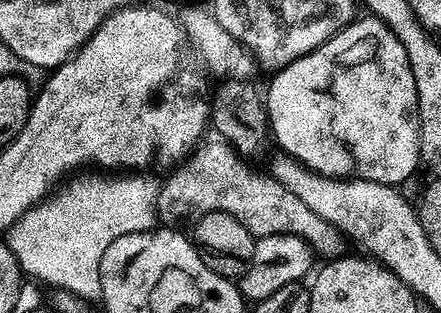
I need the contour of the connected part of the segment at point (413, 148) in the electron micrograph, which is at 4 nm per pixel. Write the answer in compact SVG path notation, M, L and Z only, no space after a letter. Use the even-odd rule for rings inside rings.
M358 17L348 23L342 31L336 31L321 47L316 47L311 53L291 61L287 66L272 76L269 88L264 88L263 102L265 114L269 116L269 131L277 138L277 143L282 147L284 154L290 160L296 161L303 167L327 175L331 179L366 179L376 183L401 185L404 179L409 179L416 169L417 163L422 162L421 157L421 118L419 117L419 97L415 89L415 73L411 73L411 61L407 61L407 49L403 49L403 41L395 37L388 25L376 17Z

